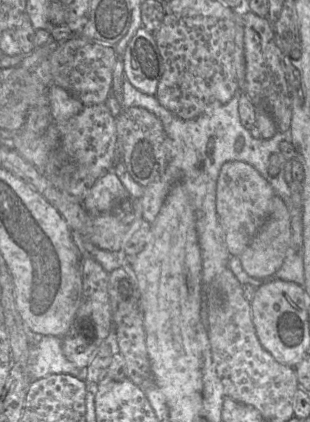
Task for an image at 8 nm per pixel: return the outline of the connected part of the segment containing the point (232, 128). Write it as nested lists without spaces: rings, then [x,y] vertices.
[[[126,78],[122,88],[123,108],[145,108],[162,121],[166,134],[166,169],[163,175],[145,187],[134,181],[120,160],[116,161],[112,171],[118,176],[130,197],[139,198],[143,218],[150,224],[158,216],[172,185],[179,181],[187,186],[197,209],[196,231],[202,257],[202,285],[208,285],[228,267],[231,257],[216,211],[217,180],[222,165],[229,161],[246,162],[253,166],[263,178],[270,181],[271,174],[268,170],[270,157],[280,153],[279,144],[282,141],[292,143],[291,131],[290,129],[285,132],[277,131],[270,139],[253,138],[240,121],[239,93],[226,104],[213,102],[198,117],[183,120],[163,107],[156,96],[140,92]]]

